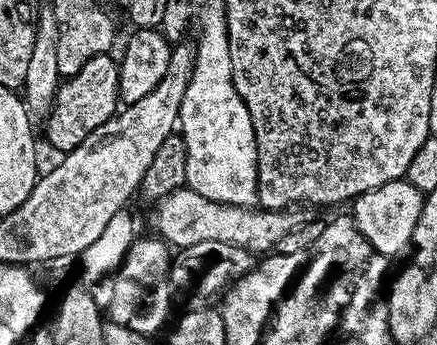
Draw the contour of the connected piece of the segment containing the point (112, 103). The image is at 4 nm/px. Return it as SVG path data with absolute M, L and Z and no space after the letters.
M113 54L97 55L84 65L75 75L69 76L59 86L58 92L54 95L54 103L50 106L45 116L46 139L58 150L58 153L65 153L76 149L92 129L100 129L104 121L108 121L119 110L120 100L118 97L118 64Z

